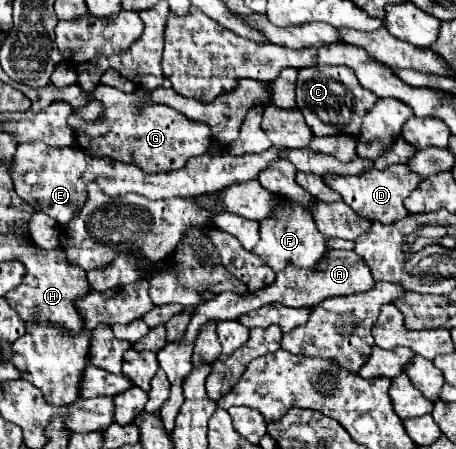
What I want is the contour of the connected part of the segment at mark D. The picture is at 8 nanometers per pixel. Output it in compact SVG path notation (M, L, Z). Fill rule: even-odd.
M391 165L391 169L369 169L369 173L363 175L351 175L351 177L331 177L331 173L327 173L327 177L323 177L323 181L327 181L327 185L337 191L341 195L341 199L355 211L359 213L359 217L363 219L377 219L381 223L395 223L403 217L407 217L407 209L403 205L403 201L409 197L411 191L417 189L421 177L417 173L413 173L407 165Z

